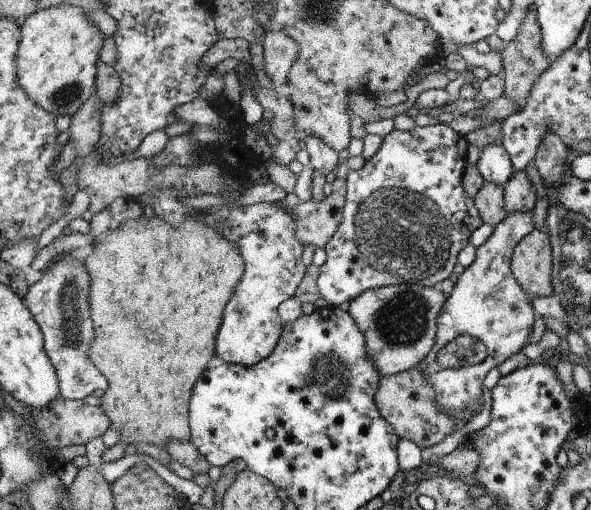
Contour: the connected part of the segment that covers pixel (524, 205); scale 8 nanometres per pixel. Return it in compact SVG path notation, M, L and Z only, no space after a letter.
M526 171L514 172L508 183L503 184L505 189L505 208L508 213L529 211L536 204L536 187L528 179Z

